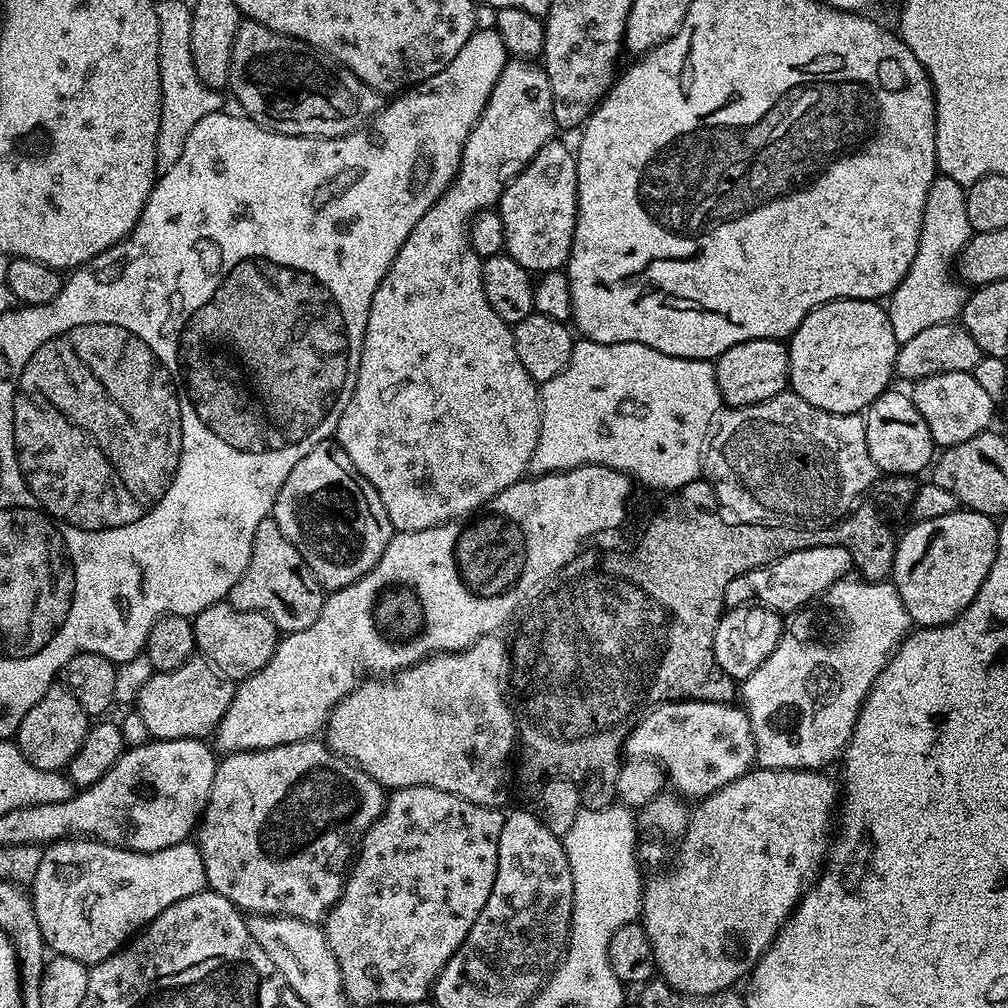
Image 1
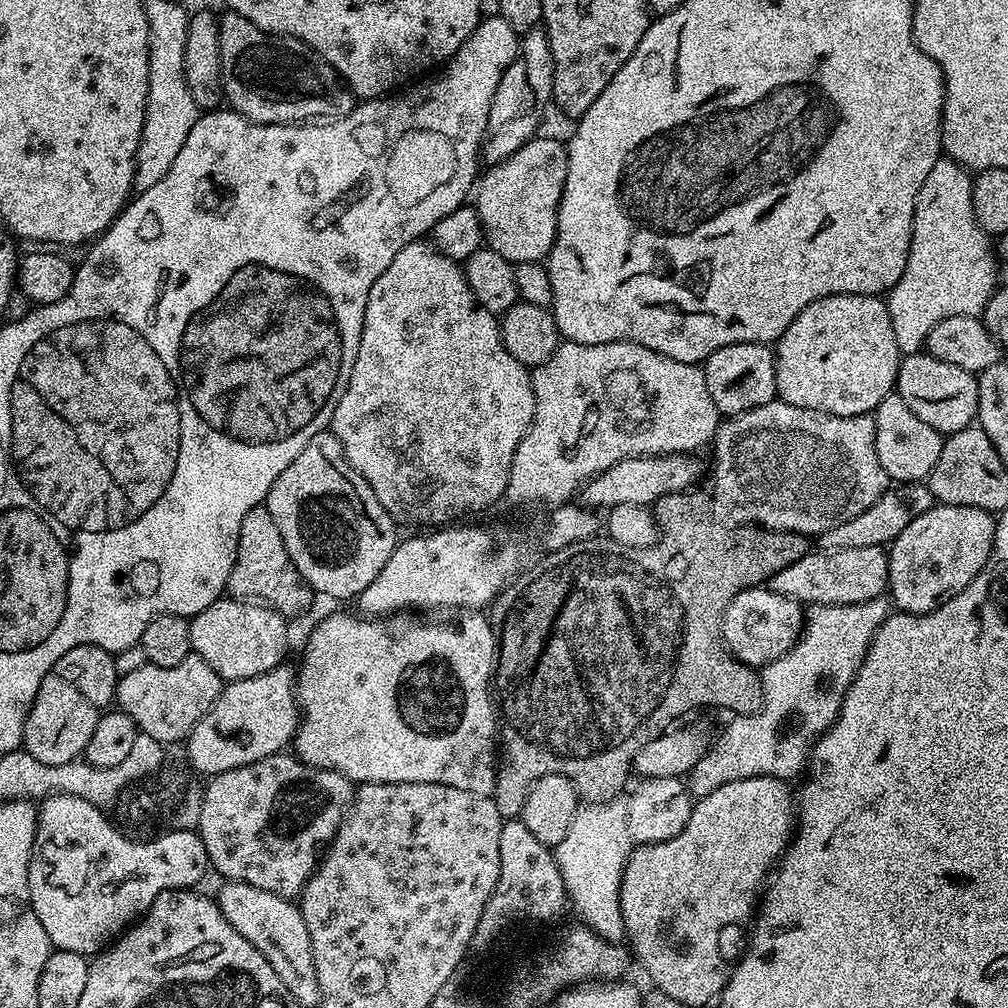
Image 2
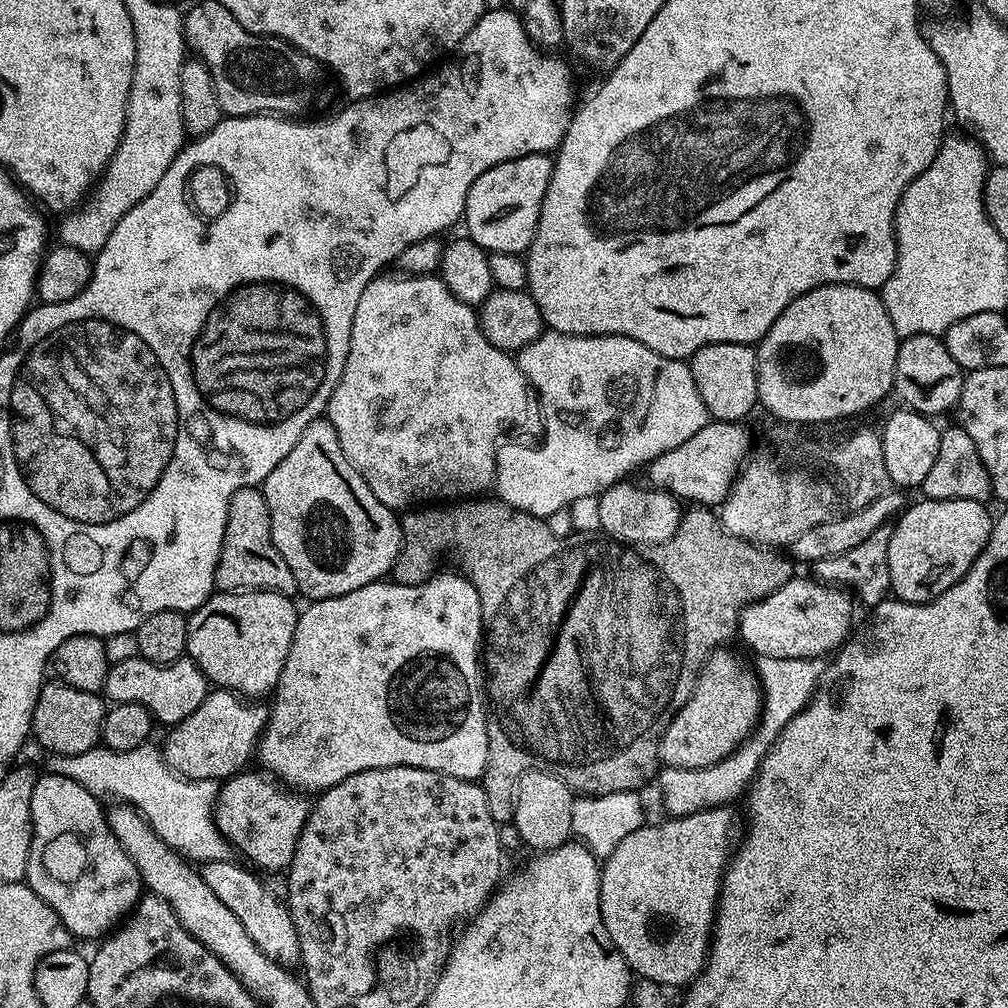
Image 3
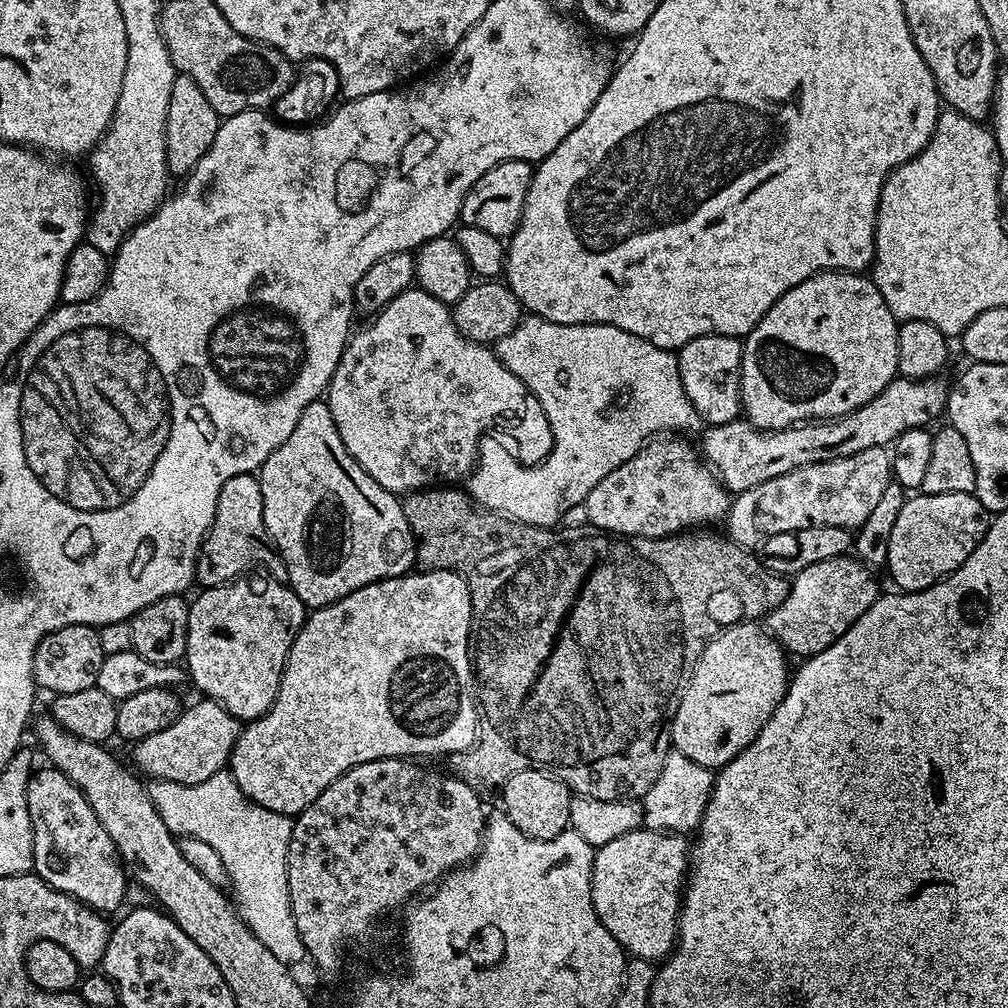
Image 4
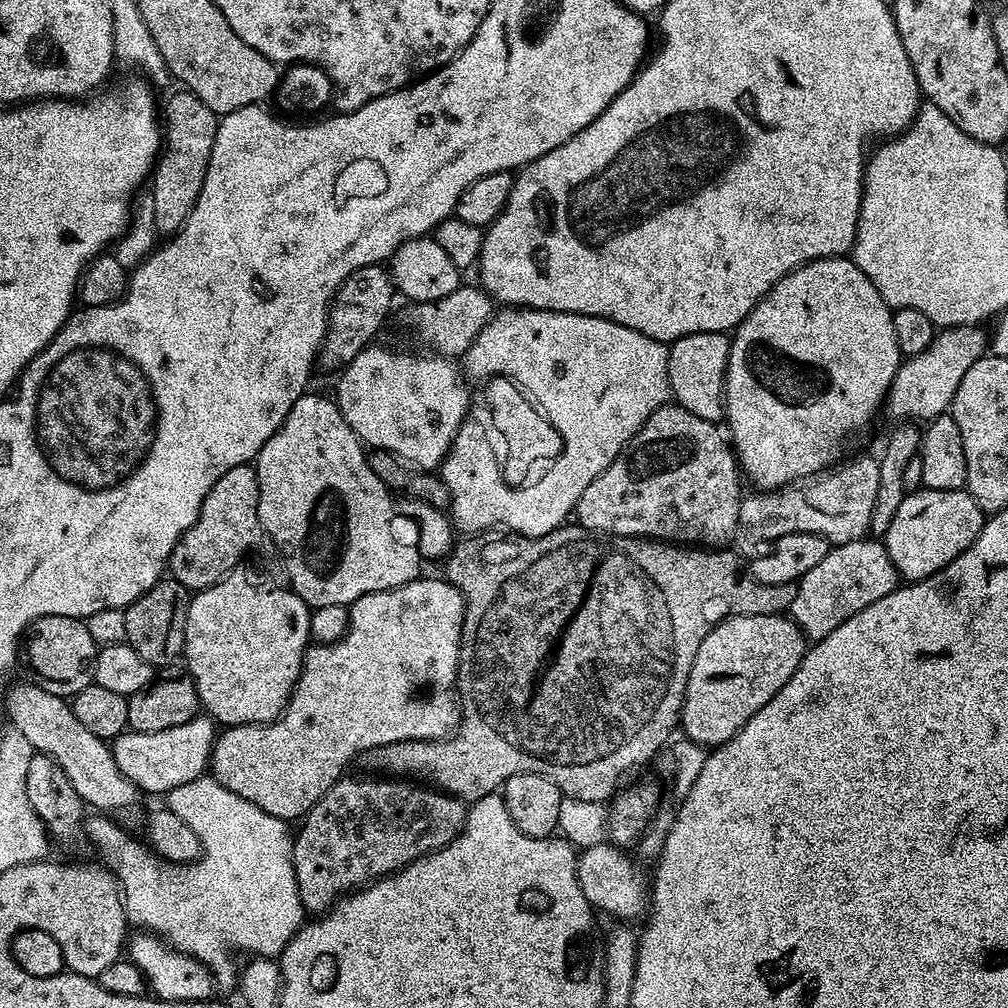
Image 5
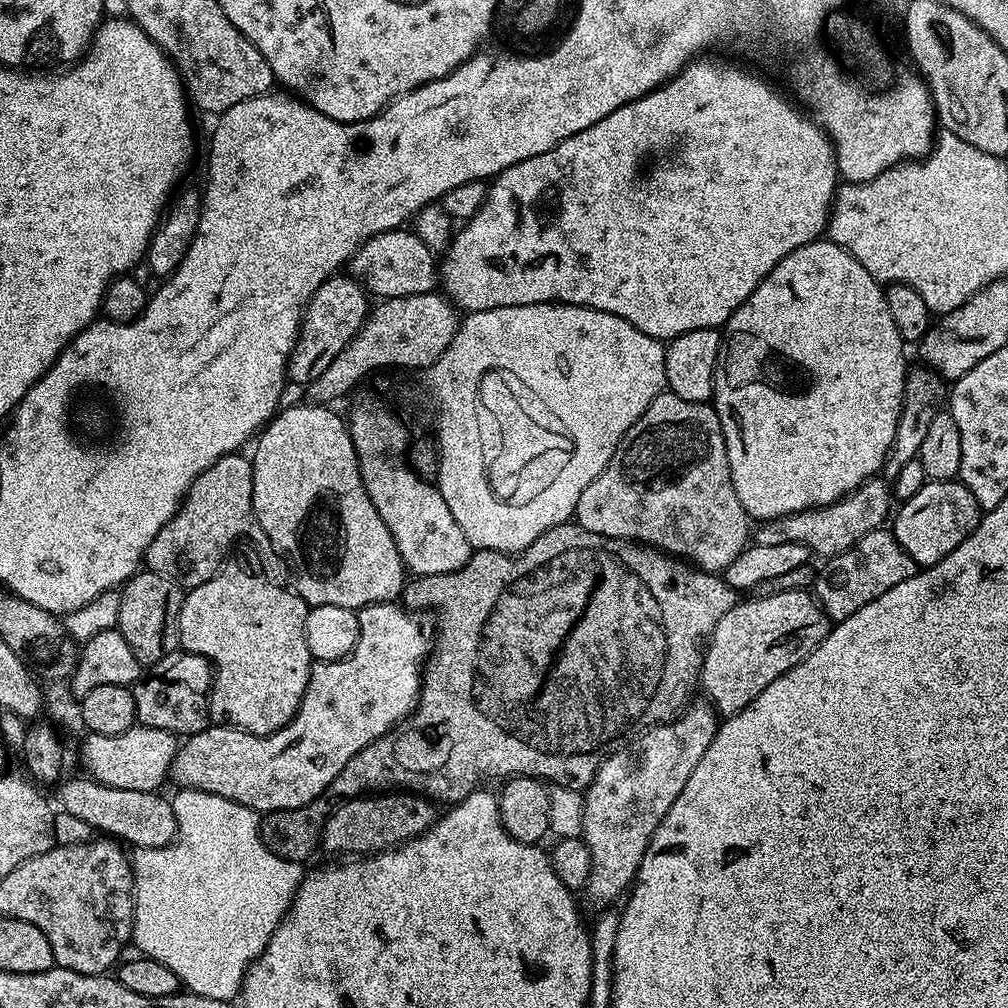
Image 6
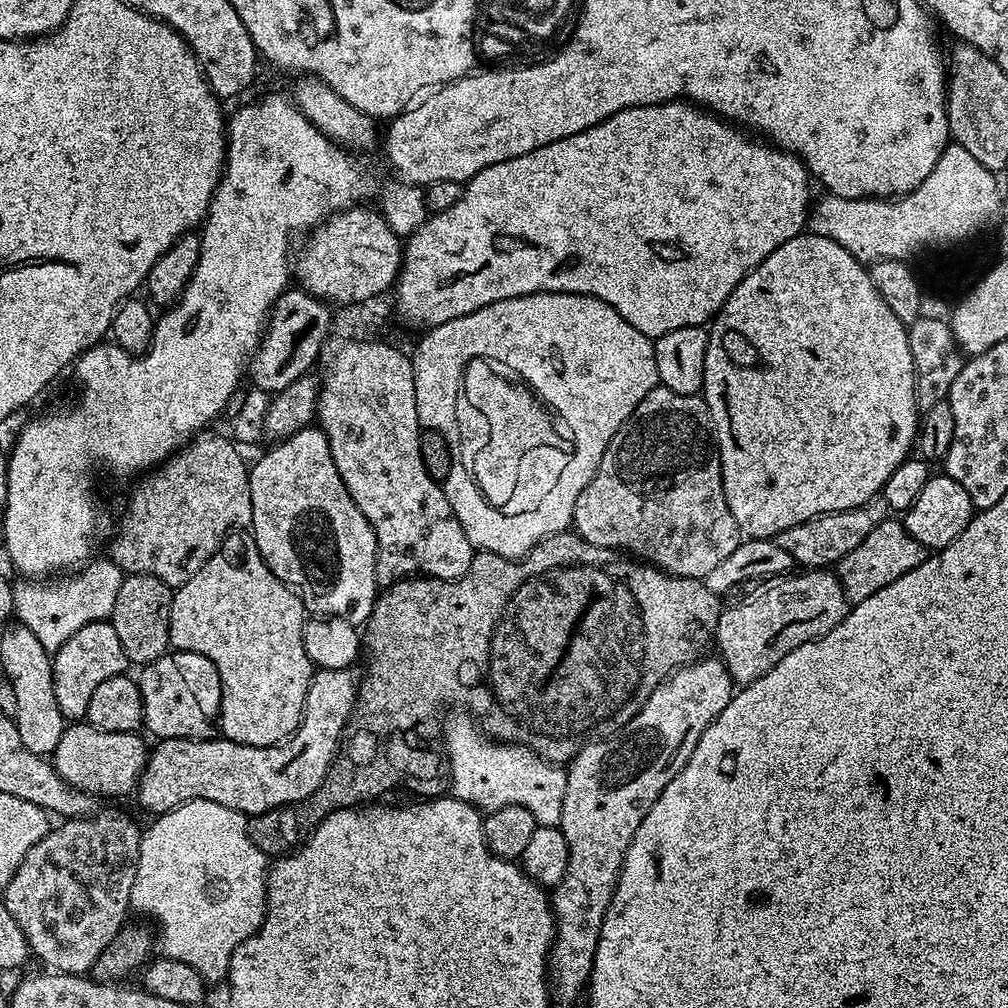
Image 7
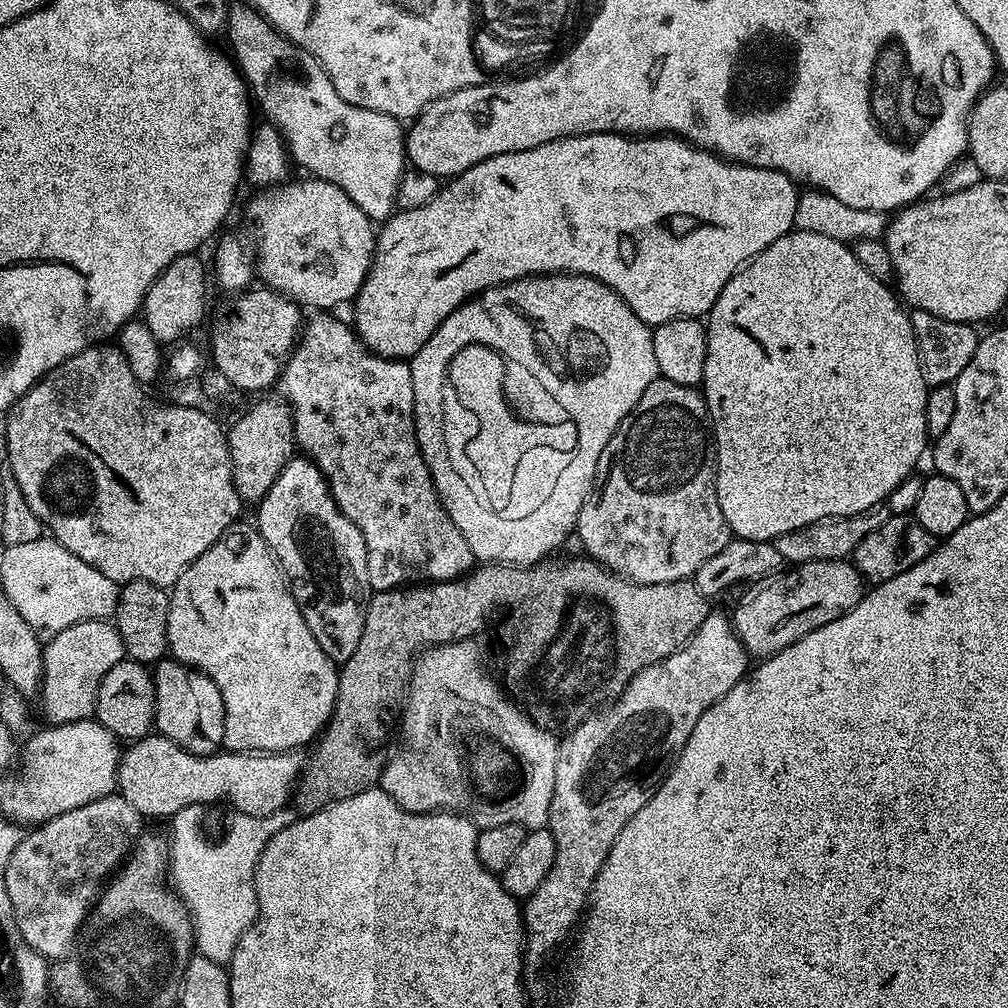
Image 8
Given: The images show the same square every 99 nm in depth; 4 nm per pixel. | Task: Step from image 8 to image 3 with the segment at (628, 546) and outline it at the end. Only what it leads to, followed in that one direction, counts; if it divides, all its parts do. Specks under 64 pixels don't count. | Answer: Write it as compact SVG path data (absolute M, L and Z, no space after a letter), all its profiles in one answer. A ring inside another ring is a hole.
M621 482L601 492L596 504L596 516L600 519L599 531L623 544L661 544L678 530L682 515L681 501L669 492L640 484Z

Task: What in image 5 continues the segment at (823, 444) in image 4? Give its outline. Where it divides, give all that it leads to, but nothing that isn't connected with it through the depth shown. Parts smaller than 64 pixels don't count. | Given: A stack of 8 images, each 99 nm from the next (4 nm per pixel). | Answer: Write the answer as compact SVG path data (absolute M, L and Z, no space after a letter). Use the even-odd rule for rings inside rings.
M967 324L939 329L922 354L909 356L901 363L888 391L886 412L888 408L896 422L927 422L945 415L952 407L954 394L958 394L958 382L966 378L966 370L981 360L989 348L990 336L983 327Z

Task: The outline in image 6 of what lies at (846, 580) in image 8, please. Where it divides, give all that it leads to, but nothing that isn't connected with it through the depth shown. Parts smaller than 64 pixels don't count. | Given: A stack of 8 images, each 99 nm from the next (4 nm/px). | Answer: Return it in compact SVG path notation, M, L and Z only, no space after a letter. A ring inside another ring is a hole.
M788 588L785 592L772 592L769 596L760 596L757 600L741 599L714 626L712 635L708 637L704 649L704 665L700 667L699 687L704 687L707 703L721 717L727 718L741 712L747 704L752 704L774 678L786 674L798 662L802 662L816 649L830 631L830 621L823 608L820 607L811 591L799 592L796 588Z

